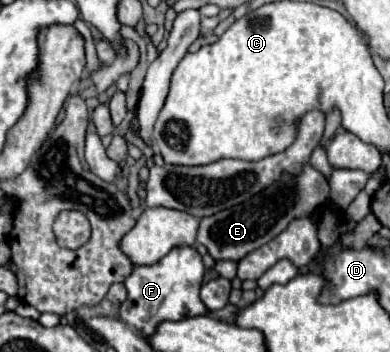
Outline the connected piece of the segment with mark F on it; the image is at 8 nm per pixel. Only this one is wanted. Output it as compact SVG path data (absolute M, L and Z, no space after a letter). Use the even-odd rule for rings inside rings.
M193 246L173 248L159 262L151 266L137 266L131 272L131 276L125 280L127 300L119 306L117 316L129 326L139 328L141 334L145 336L153 336L155 328L165 320L205 316L209 314L209 310L199 298L203 276L205 276L205 268L203 268L199 252Z

